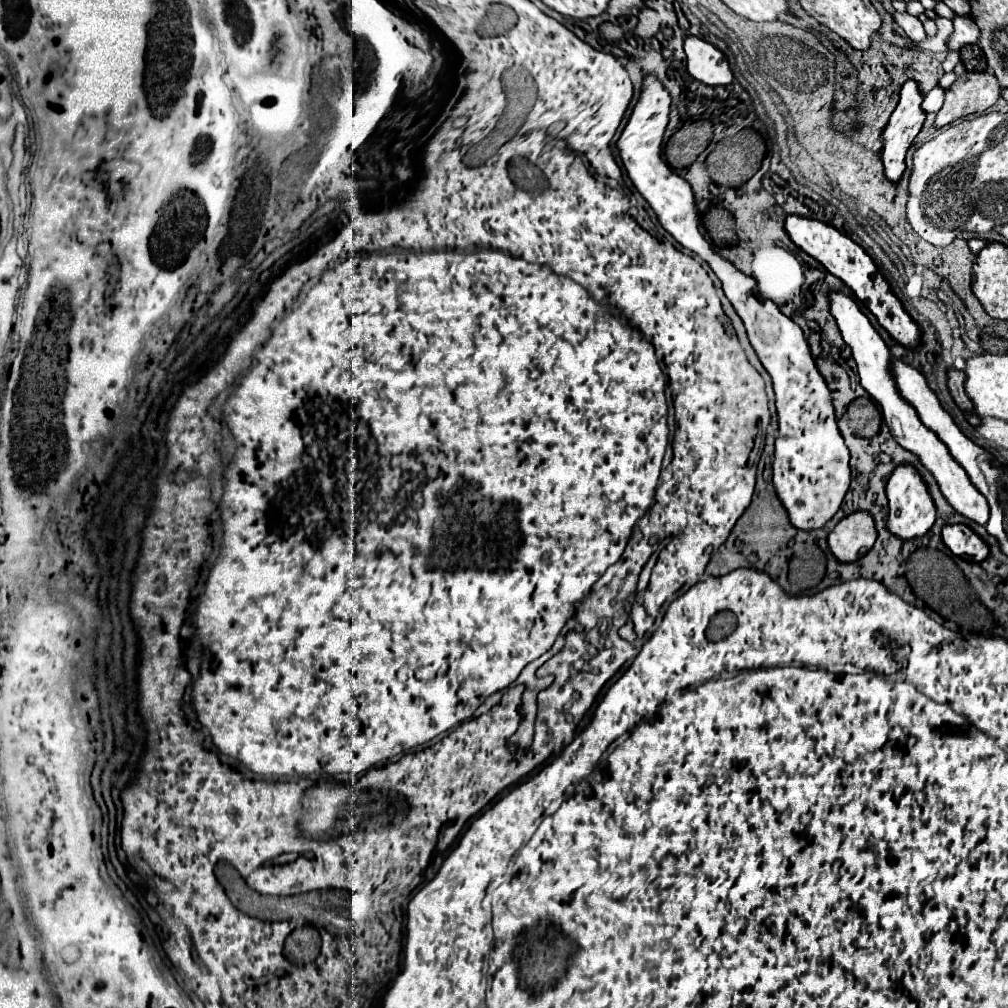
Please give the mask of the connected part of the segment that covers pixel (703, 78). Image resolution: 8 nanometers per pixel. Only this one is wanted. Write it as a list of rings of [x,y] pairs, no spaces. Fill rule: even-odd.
[[[688,36],[684,40],[684,50],[688,56],[688,74],[708,86],[732,84],[734,76],[728,66],[726,56],[702,38]]]

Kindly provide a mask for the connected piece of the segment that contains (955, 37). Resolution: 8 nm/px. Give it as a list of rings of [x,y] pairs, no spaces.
[[[954,16],[954,32],[950,34],[946,46],[950,50],[960,50],[962,46],[968,46],[968,44],[978,44],[978,38],[980,38],[980,30],[978,26],[974,24],[972,18],[968,16]]]

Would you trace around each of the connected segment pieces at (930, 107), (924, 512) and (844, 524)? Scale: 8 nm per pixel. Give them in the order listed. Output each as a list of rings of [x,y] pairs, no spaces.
[[[936,86],[922,100],[922,110],[924,112],[938,112],[942,108],[942,102],[944,102],[944,90]]]
[[[904,464],[904,466],[898,466],[894,470],[894,474],[890,476],[888,480],[888,486],[886,486],[886,494],[888,494],[888,520],[886,520],[886,528],[900,540],[910,540],[910,538],[920,538],[924,536],[934,520],[936,520],[936,508],[934,508],[934,502],[932,502],[932,496],[928,494],[928,488],[924,484],[924,480],[920,478],[920,474]]]
[[[854,512],[842,518],[834,530],[828,534],[830,552],[838,562],[856,562],[862,558],[876,540],[874,520],[868,512]]]

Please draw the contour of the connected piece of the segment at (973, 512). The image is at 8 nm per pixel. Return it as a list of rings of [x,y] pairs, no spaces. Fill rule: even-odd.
[[[830,290],[828,292],[828,300],[830,300],[830,314],[834,316],[838,330],[844,338],[844,342],[852,348],[852,358],[858,364],[858,376],[860,376],[860,384],[862,388],[872,396],[872,400],[882,408],[882,418],[886,422],[886,426],[890,428],[892,438],[906,448],[908,452],[916,454],[920,464],[926,466],[934,480],[940,486],[942,496],[948,500],[948,504],[962,514],[964,518],[976,522],[976,524],[986,524],[988,522],[988,502],[986,498],[976,490],[976,486],[968,480],[966,472],[962,470],[962,466],[958,466],[958,462],[954,462],[954,458],[950,458],[950,452],[946,450],[946,446],[940,442],[938,436],[934,436],[918,418],[918,414],[914,412],[914,408],[902,400],[902,396],[898,394],[896,386],[894,386],[894,378],[890,372],[890,350],[884,344],[884,340],[880,338],[880,334],[874,330],[874,326],[870,324],[870,320],[862,314],[862,310],[858,308],[856,300],[850,298],[848,294],[840,292],[840,290]]]

